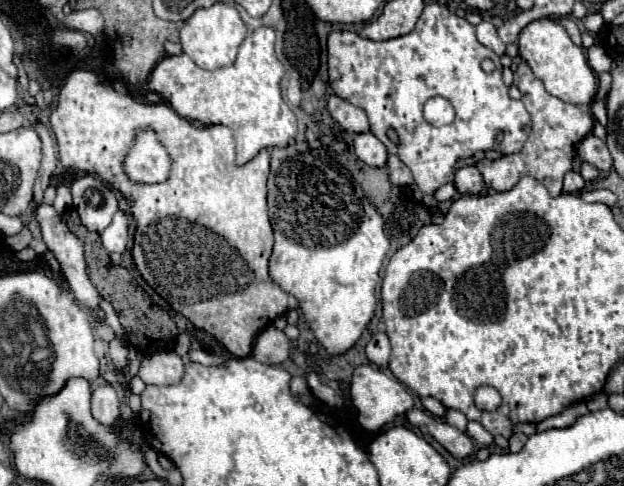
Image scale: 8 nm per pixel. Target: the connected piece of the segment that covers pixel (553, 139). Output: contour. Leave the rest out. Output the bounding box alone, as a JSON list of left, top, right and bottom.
[476,62,594,196]

